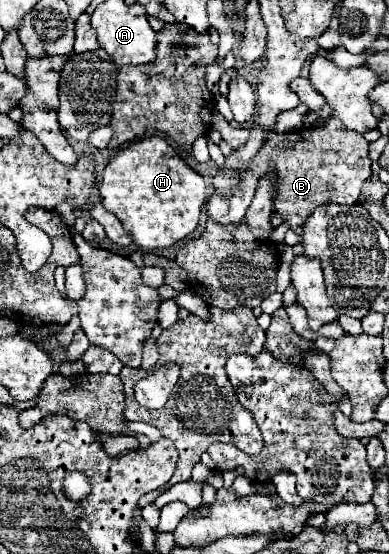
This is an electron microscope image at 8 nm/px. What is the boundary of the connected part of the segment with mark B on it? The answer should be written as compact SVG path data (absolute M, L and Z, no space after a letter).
M331 118L321 128L305 128L301 132L285 132L271 134L261 152L251 162L247 172L241 172L239 186L231 198L211 196L207 200L207 218L219 224L233 224L245 216L245 210L251 204L257 180L265 174L277 170L279 172L279 194L275 200L275 212L279 212L299 236L303 232L303 224L311 216L311 212L323 204L355 204L361 192L361 184L371 176L371 158L369 158L369 142L359 132L351 132L343 126L339 118Z

